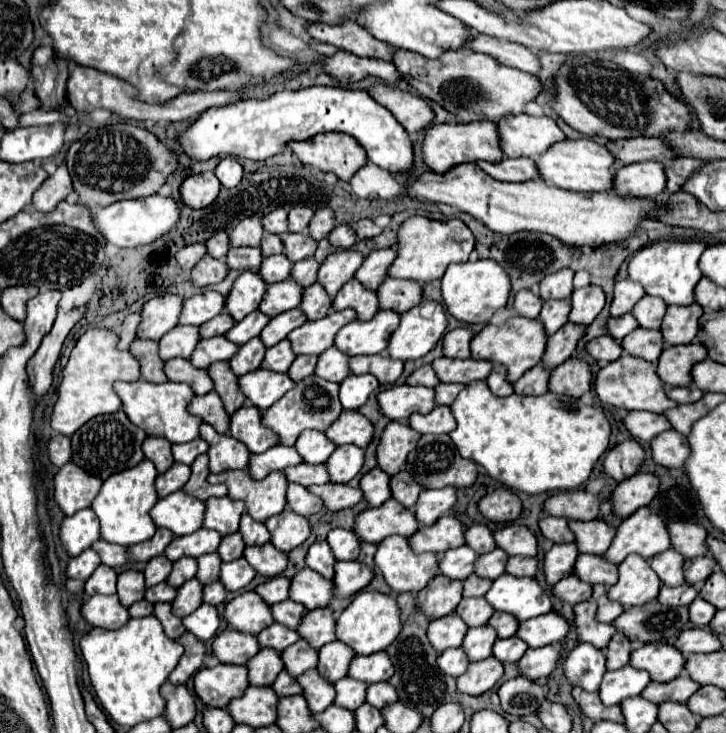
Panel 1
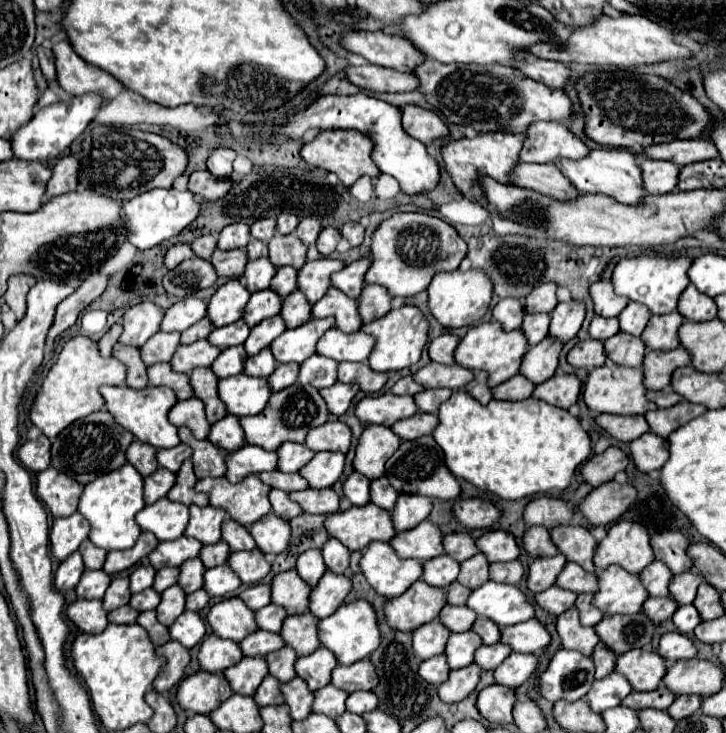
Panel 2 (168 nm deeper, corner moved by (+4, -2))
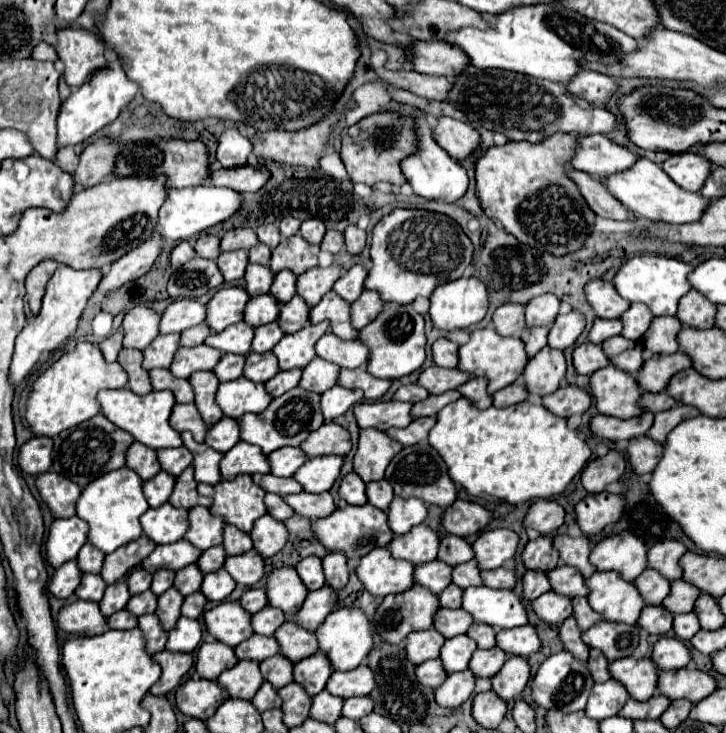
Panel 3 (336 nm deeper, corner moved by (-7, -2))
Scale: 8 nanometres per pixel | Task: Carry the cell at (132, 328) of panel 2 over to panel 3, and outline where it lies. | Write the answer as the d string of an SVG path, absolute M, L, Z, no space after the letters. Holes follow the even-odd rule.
M134 307L126 313L122 329L124 329L124 347L134 347L144 351L154 337L160 333L160 315L150 307Z

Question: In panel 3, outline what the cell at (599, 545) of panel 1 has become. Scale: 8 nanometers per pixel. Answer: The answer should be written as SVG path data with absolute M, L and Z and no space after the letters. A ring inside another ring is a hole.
M566 533L556 535L554 537L554 547L560 551L562 563L580 569L580 573L584 573L584 577L592 577L592 573L598 571L590 563L592 545L590 545L590 539L586 535L578 535L578 537L570 537Z

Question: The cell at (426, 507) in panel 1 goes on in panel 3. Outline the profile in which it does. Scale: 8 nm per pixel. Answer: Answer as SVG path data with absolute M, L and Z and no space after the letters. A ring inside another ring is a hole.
M394 497L390 509L388 509L388 525L392 527L394 535L404 535L408 533L414 525L420 525L428 515L428 509L424 501L412 497L412 499L402 499Z

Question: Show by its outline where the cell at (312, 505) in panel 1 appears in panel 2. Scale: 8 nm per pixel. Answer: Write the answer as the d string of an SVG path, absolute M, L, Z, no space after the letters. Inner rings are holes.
M271 489L269 503L271 503L271 513L275 513L277 517L281 517L285 521L303 513L303 509L295 501L289 501L289 495L279 489Z

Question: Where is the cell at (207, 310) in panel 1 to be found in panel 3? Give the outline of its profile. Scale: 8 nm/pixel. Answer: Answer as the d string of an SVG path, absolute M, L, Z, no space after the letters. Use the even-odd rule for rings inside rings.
M178 299L166 307L160 321L160 333L182 333L206 319L206 305L194 299Z

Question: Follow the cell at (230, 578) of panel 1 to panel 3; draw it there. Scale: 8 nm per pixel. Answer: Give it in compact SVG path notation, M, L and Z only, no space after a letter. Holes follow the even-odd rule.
M218 569L218 571L204 575L204 583L200 591L210 601L224 601L234 591L234 587L236 587L236 581L232 579L232 575L226 569Z

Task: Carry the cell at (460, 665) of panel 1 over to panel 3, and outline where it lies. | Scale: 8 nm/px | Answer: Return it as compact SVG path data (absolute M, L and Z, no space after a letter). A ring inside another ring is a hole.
M432 659L432 661L424 661L422 665L416 667L416 677L422 685L436 689L438 685L442 685L446 681L448 673L444 671L444 665L440 659Z

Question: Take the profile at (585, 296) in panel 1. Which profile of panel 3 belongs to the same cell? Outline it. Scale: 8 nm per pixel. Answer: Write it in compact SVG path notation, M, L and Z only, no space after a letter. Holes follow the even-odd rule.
M570 311L566 315L558 315L550 335L548 335L548 345L554 349L566 349L576 343L580 333L586 327L586 319L580 311Z

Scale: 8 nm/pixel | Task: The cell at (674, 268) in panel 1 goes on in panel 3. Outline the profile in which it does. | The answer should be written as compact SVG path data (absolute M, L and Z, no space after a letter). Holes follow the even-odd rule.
M640 257L628 259L614 277L616 291L630 303L646 303L650 311L658 315L676 315L678 301L692 289L688 275L694 271L692 263L674 257Z

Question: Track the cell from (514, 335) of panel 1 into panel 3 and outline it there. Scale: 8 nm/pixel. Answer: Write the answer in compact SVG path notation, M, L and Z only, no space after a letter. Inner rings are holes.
M492 327L476 329L470 333L470 341L460 347L460 361L458 369L468 371L476 377L488 377L488 393L496 393L498 389L504 389L506 385L520 379L524 373L524 367L528 363L528 355L524 349L522 339L518 337L502 337Z

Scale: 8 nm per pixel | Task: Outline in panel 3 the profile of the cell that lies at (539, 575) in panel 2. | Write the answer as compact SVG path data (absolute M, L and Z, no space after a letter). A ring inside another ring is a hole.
M526 571L522 583L524 583L524 597L528 601L534 601L536 597L540 597L542 593L552 589L552 585L548 581L548 573L544 573L544 571Z

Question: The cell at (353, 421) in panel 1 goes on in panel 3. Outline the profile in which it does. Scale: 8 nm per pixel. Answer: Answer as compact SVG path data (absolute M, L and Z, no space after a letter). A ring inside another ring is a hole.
M324 423L320 429L312 431L304 445L300 445L308 457L318 455L346 455L352 449L350 433L342 425Z

